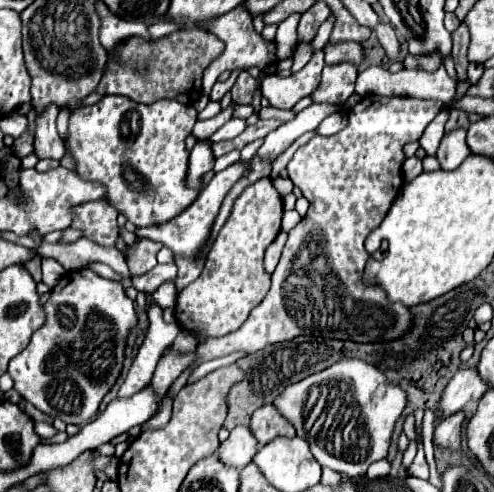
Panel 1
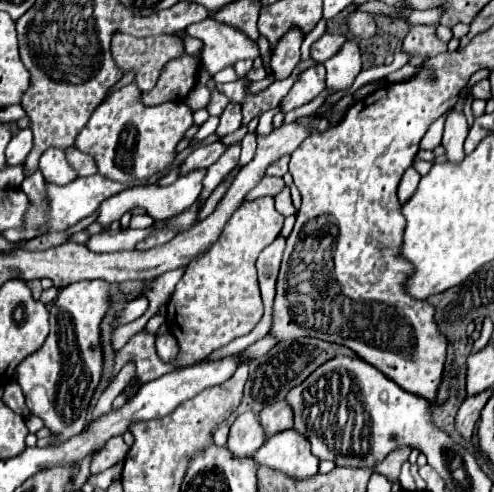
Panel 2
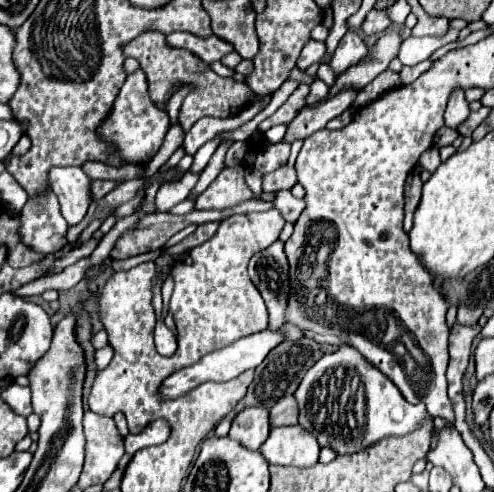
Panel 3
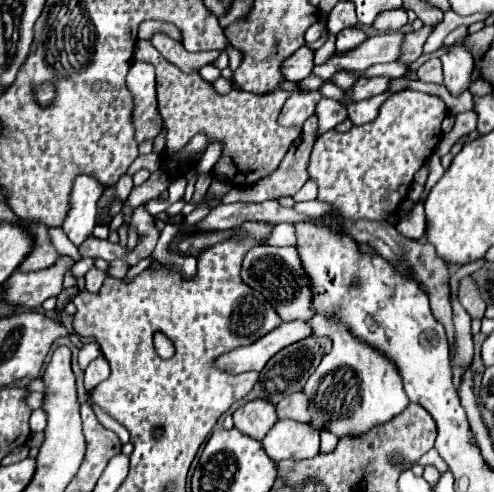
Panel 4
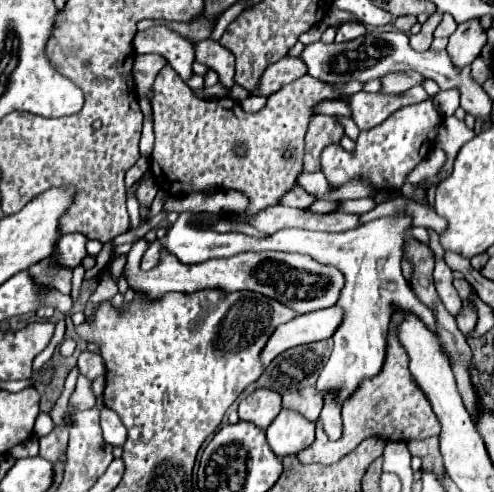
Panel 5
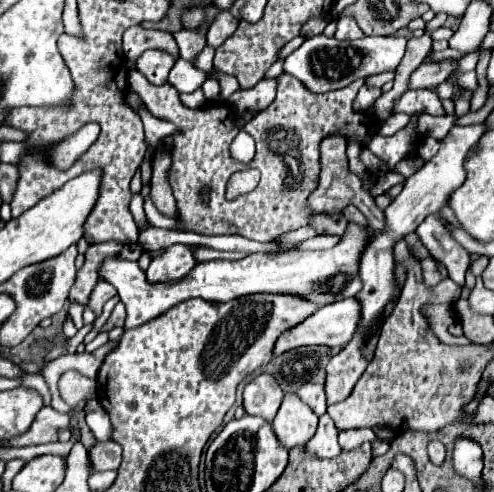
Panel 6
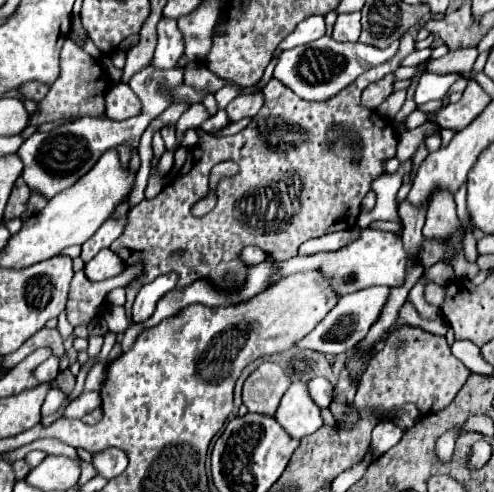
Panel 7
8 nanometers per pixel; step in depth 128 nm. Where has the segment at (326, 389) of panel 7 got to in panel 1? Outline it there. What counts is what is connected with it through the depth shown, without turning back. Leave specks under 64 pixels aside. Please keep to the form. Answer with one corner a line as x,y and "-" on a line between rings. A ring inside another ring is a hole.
264,404
262,408
258,408
250,420
250,430
252,434
258,438
258,444
264,446
270,440
278,438
278,436
288,436
292,438
296,432
292,428
292,424
280,416
280,412
276,410
274,404

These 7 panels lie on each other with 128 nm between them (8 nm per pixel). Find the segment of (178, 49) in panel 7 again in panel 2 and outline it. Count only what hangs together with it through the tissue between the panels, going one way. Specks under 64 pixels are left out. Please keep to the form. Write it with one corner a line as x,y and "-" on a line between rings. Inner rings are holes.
132,82
112,92
104,104
94,110
90,122
76,138
76,148
96,160
98,174
104,178
132,182
138,178
150,178
170,166
176,158
174,148
190,126
192,112
186,104
170,101
158,106
146,106
140,102
140,88

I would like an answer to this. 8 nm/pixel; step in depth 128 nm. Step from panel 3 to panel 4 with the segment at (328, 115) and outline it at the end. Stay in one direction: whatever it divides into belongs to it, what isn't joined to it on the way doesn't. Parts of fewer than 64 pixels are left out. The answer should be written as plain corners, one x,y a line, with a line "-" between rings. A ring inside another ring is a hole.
388,76
360,78
354,86
354,90
348,90
348,96
352,96
352,100
366,100
366,98
372,98
380,92
386,92
390,82
392,82
392,78
388,78

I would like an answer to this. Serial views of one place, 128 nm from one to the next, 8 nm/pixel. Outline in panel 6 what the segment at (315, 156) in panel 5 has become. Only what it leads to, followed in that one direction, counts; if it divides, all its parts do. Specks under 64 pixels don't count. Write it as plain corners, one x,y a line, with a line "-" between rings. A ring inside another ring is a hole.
330,136
328,140
322,140
322,182
320,188
314,190
308,198
308,206
312,210
318,210
322,214
340,214
348,204
354,204
366,218
368,218
367,229
370,232
384,230
384,212
376,206
374,198
362,188
362,182
358,176
354,176
348,170
348,158
346,158
346,142
342,136

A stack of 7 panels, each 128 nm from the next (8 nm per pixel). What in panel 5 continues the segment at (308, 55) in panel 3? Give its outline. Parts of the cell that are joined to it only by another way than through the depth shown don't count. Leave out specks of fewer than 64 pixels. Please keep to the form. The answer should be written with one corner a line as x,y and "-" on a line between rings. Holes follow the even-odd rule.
284,56
282,60
278,60
276,64
266,68
264,76
260,78
260,88
256,88
256,92
250,92
250,94
252,96
270,96
270,94
278,92
282,86
286,86
288,82
292,82
304,74
306,74
306,66
302,60

